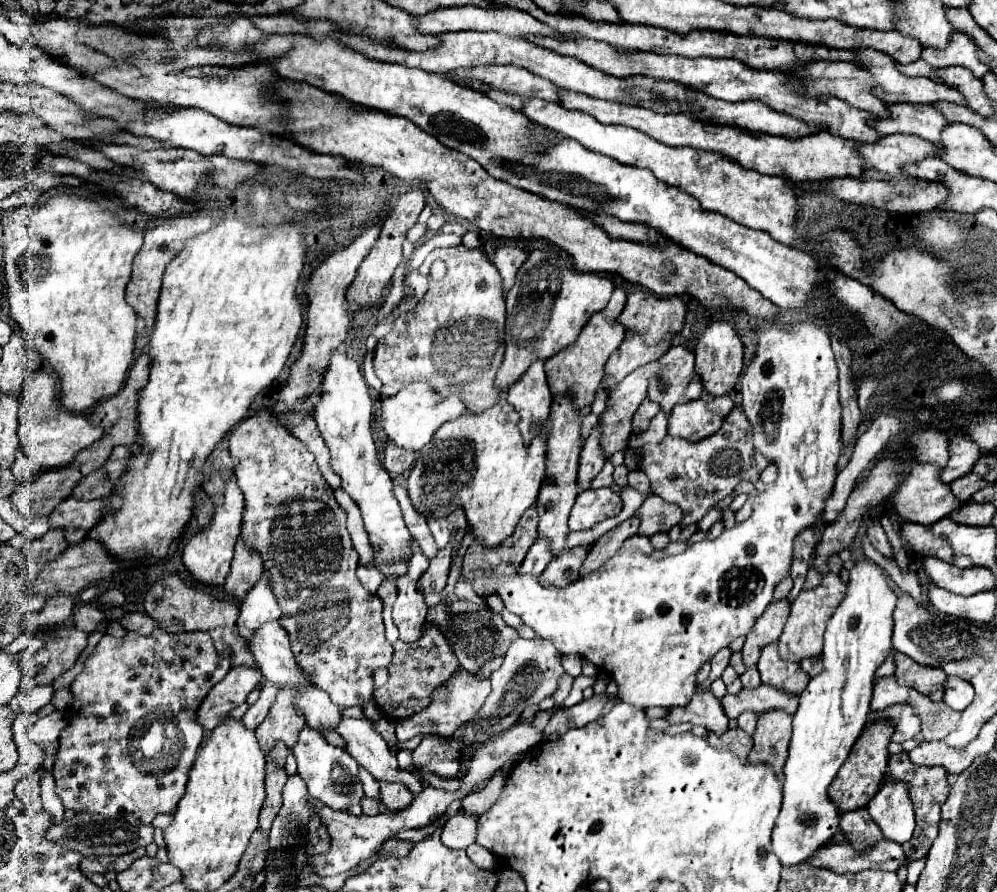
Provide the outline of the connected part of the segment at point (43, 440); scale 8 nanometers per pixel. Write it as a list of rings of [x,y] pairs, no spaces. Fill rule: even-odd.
[[[35,372],[33,382],[29,378],[21,388],[21,408],[19,408],[19,448],[21,452],[33,460],[41,470],[55,470],[67,466],[79,450],[91,446],[103,436],[101,428],[93,428],[87,416],[69,414],[55,398],[55,380],[47,372]]]

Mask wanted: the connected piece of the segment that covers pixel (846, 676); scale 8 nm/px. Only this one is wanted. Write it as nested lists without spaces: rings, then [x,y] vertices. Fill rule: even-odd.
[[[861,560],[851,570],[851,580],[847,584],[847,596],[835,610],[833,618],[825,630],[825,648],[823,648],[823,670],[809,680],[807,690],[799,696],[799,708],[793,716],[793,738],[789,746],[789,758],[785,762],[785,782],[783,782],[783,806],[773,830],[773,850],[779,856],[783,866],[793,866],[809,856],[813,856],[839,826],[839,812],[827,796],[827,788],[835,778],[837,770],[849,756],[855,740],[861,736],[867,718],[869,704],[873,696],[875,670],[891,654],[891,636],[893,636],[893,610],[897,596],[889,588],[883,570],[869,560]]]

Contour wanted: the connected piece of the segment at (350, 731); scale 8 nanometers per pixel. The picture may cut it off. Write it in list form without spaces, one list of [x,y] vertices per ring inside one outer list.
[[[343,718],[337,732],[345,738],[347,752],[375,780],[409,784],[409,790],[411,790],[413,796],[423,790],[419,778],[415,778],[411,774],[405,774],[399,768],[397,758],[389,752],[387,742],[373,730],[373,724],[367,718],[361,718],[361,720],[357,720],[357,718]]]

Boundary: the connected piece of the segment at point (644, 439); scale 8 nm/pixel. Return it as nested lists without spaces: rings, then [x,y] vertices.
[[[657,414],[651,420],[651,426],[649,426],[647,432],[631,438],[631,446],[641,448],[645,444],[659,444],[659,442],[663,442],[665,436],[667,436],[667,418],[663,414]]]

